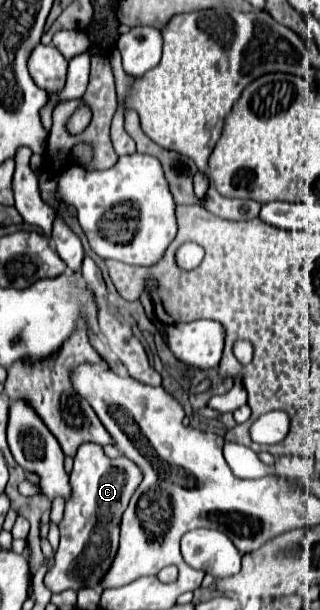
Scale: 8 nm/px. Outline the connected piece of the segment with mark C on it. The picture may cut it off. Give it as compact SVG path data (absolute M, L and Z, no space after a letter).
M95 443L79 447L69 479L71 497L65 503L65 513L59 523L59 549L55 553L53 567L45 575L45 585L53 593L61 593L65 589L79 591L83 587L99 589L103 579L101 575L109 571L117 555L121 515L141 481L143 471L131 459L125 459L125 455L109 459Z

